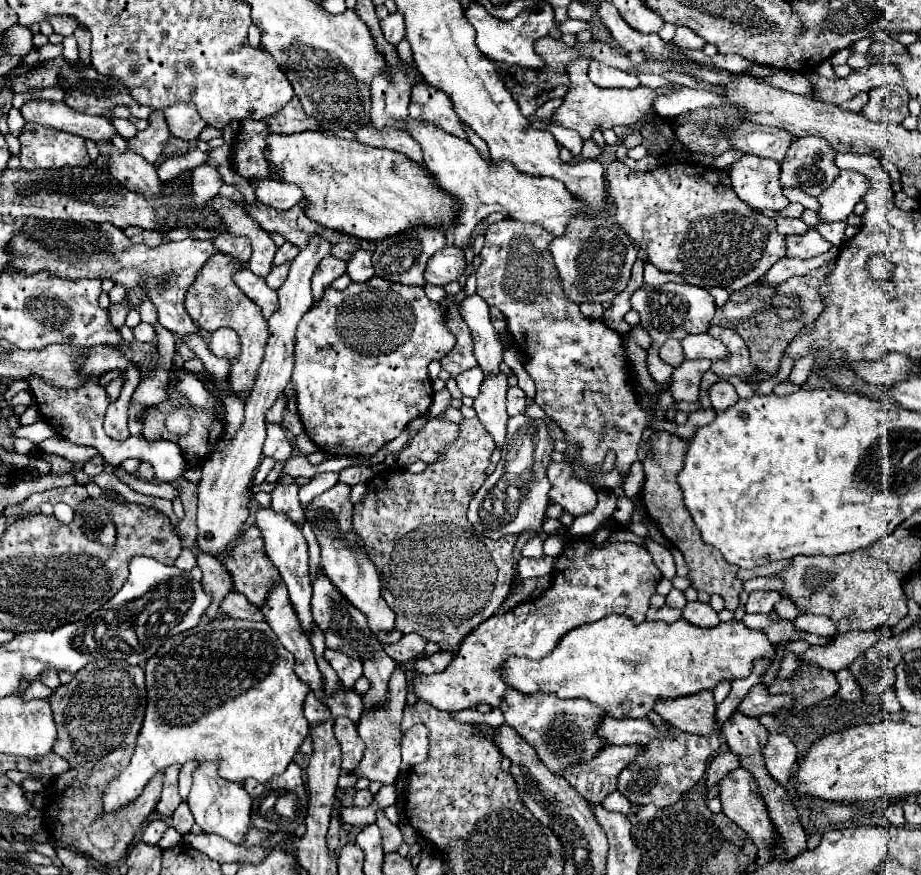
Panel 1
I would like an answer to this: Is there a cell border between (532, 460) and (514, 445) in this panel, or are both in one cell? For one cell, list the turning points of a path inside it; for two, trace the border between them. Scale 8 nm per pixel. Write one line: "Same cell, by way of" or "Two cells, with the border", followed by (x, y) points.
Same cell, by way of (524, 437)

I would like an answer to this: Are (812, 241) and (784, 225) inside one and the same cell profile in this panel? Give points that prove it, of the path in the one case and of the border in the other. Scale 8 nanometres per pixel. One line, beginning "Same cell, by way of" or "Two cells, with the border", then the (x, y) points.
Two cells, with the border (786, 237), (790, 235), (806, 234), (810, 230), (810, 227)

